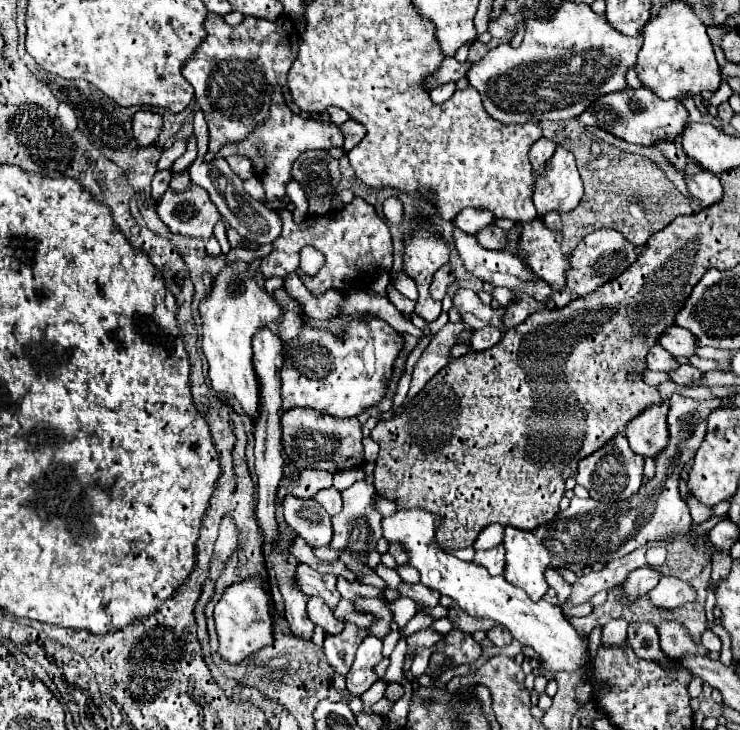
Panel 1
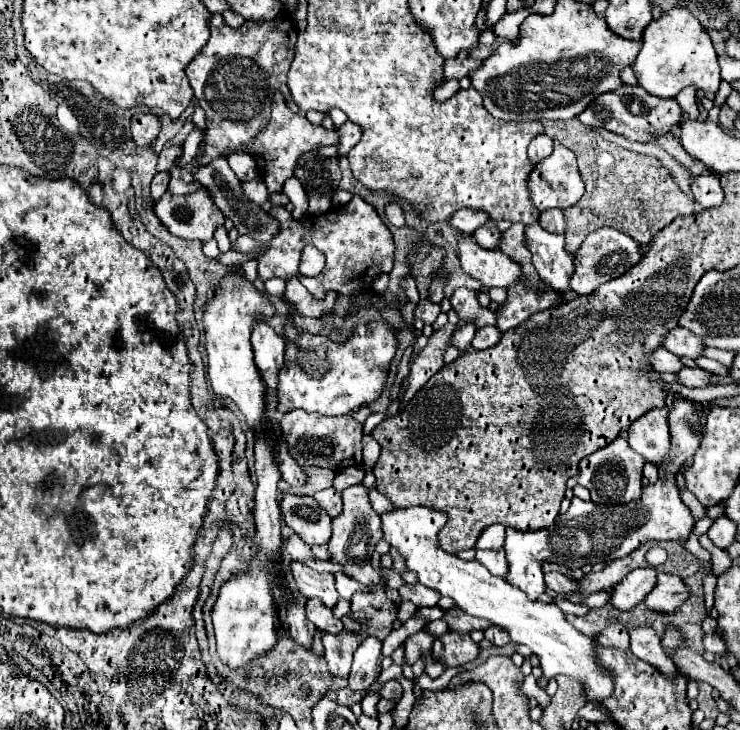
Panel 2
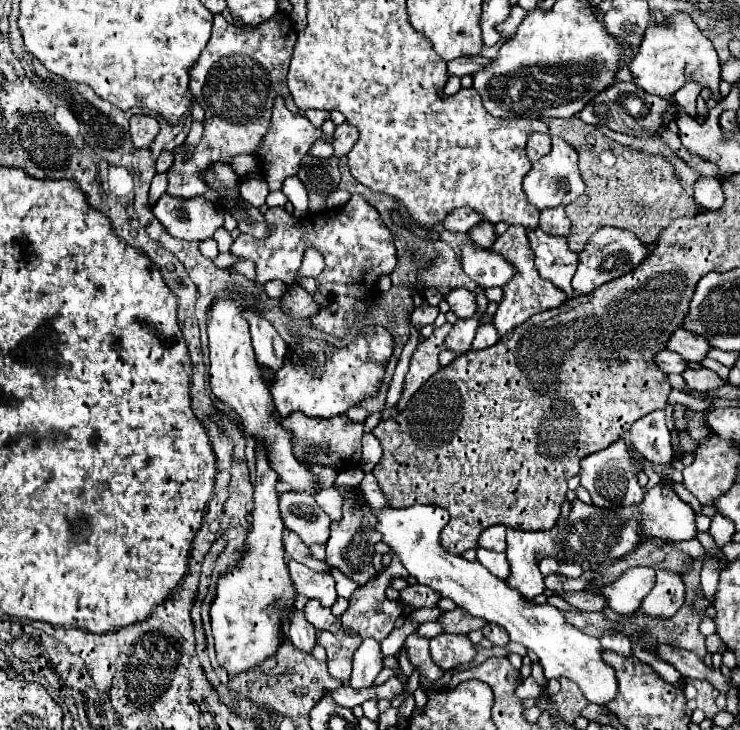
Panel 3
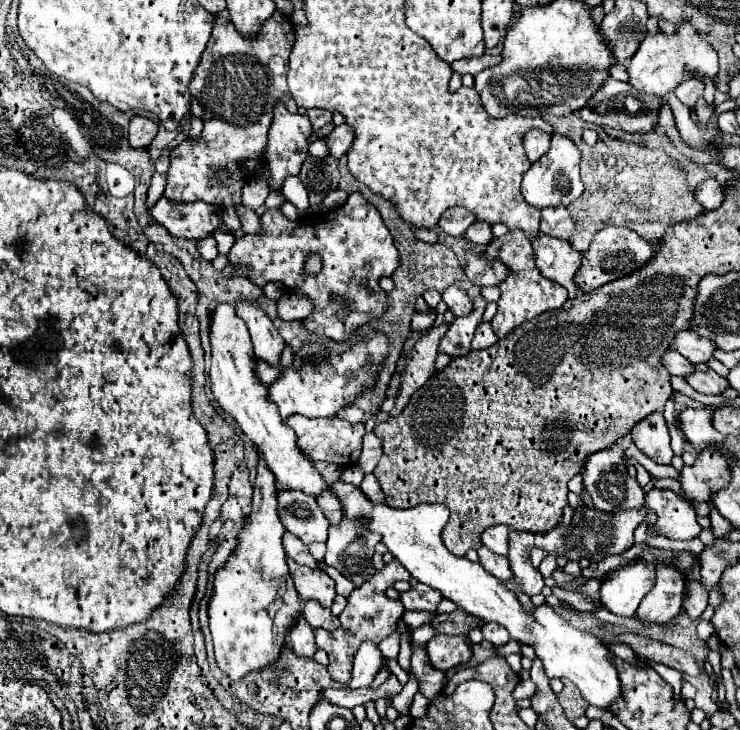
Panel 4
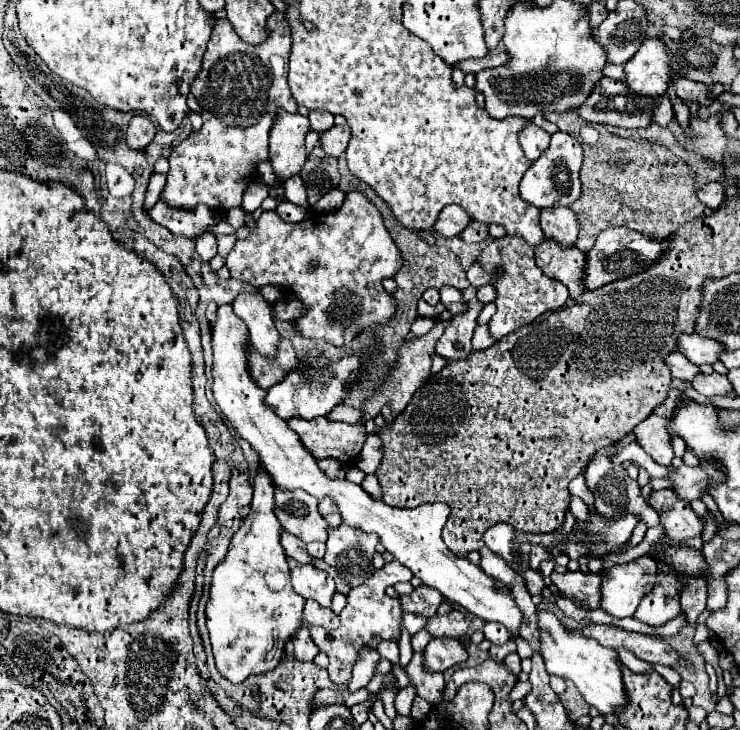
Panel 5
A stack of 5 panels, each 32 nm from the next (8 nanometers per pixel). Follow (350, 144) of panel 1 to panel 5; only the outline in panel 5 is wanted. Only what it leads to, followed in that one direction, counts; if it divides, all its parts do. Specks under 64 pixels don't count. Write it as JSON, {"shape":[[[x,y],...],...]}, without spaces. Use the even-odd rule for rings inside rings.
{"shape":[[[342,124],[342,126],[332,126],[328,132],[324,132],[320,136],[320,142],[322,142],[322,148],[324,148],[326,154],[338,158],[348,148],[350,136],[352,136],[350,126]]]}

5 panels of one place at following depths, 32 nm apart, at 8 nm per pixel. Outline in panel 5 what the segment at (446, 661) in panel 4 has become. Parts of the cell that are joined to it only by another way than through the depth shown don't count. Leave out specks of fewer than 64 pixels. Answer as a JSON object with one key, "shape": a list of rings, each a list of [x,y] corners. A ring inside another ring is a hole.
{"shape":[[[432,638],[424,648],[424,666],[430,672],[448,670],[456,664],[464,664],[468,660],[468,650],[460,642],[460,638]]]}

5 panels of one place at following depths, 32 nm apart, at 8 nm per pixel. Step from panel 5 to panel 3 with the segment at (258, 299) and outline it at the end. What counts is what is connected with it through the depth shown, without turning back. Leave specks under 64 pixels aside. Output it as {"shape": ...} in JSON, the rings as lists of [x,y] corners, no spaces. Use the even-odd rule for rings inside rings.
{"shape":[[[252,316],[250,332],[252,332],[252,346],[256,352],[258,366],[274,370],[274,372],[280,370],[284,364],[284,354],[286,354],[288,346],[278,336],[274,326],[262,316]]]}

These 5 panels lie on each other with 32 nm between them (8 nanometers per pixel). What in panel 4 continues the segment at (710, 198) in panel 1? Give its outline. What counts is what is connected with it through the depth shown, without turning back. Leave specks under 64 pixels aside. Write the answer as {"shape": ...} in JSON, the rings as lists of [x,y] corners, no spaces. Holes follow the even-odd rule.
{"shape":[[[708,178],[696,186],[694,196],[706,210],[716,210],[716,208],[720,208],[720,204],[724,200],[724,188],[720,186],[718,180]]]}

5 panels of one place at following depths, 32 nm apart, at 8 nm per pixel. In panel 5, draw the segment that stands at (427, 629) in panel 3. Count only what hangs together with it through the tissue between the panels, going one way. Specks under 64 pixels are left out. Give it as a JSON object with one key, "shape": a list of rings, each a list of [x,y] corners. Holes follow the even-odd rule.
{"shape":[[[423,628],[418,633],[416,633],[412,639],[411,644],[414,652],[423,651],[428,642],[430,641],[431,636],[428,631]]]}

